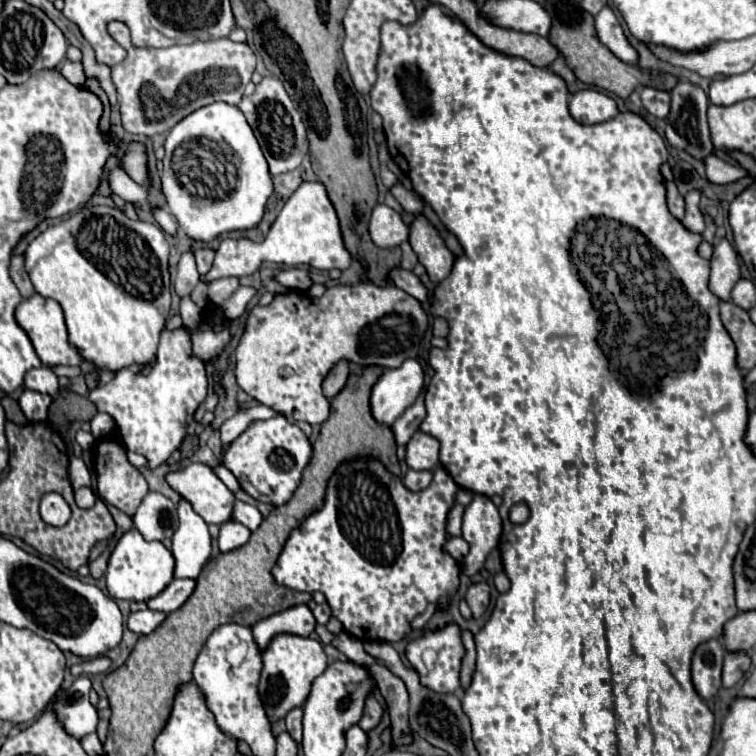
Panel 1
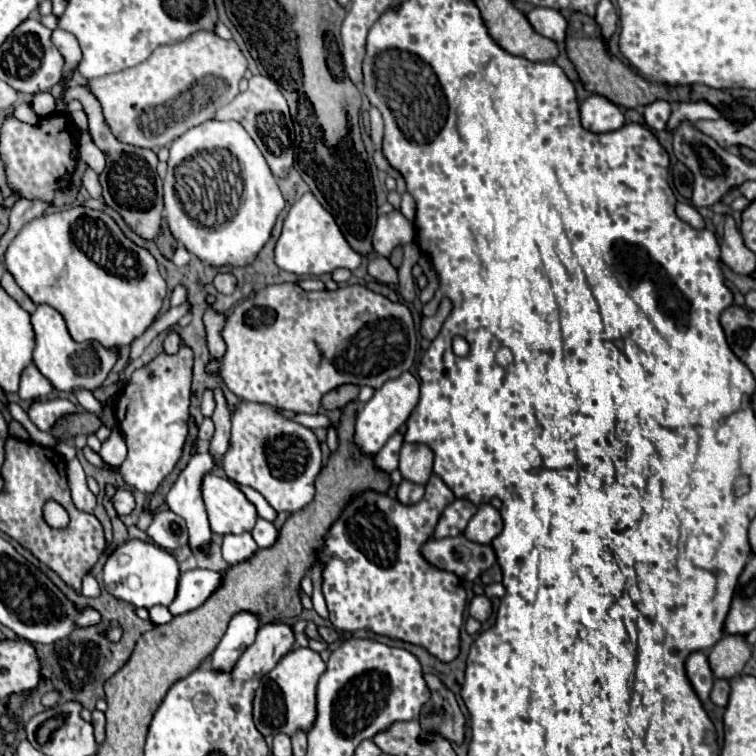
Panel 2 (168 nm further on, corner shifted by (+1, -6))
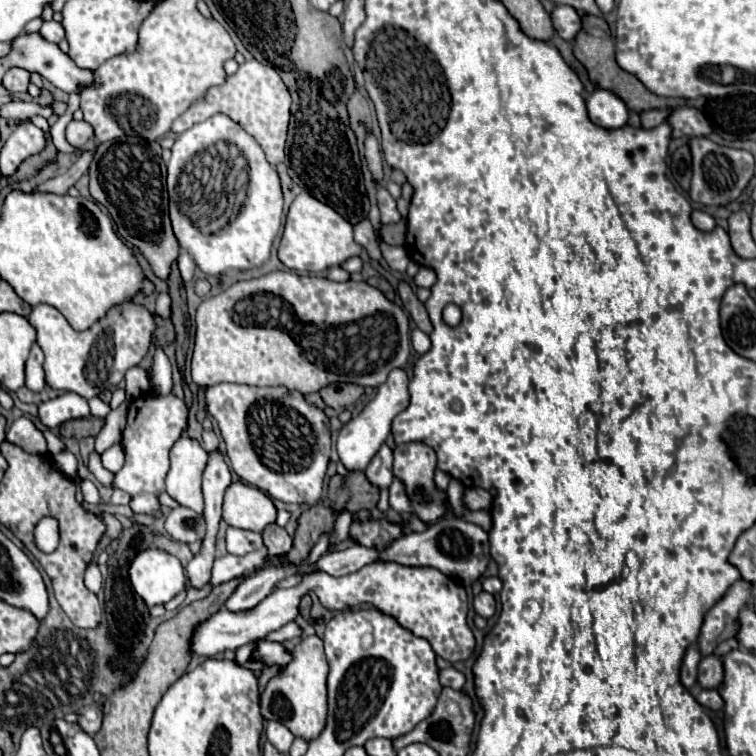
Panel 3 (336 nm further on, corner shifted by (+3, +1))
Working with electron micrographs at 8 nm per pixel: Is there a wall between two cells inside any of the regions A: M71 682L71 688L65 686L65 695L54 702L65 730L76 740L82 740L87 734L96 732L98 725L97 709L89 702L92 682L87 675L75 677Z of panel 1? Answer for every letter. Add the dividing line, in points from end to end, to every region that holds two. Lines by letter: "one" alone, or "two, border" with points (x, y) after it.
A: one

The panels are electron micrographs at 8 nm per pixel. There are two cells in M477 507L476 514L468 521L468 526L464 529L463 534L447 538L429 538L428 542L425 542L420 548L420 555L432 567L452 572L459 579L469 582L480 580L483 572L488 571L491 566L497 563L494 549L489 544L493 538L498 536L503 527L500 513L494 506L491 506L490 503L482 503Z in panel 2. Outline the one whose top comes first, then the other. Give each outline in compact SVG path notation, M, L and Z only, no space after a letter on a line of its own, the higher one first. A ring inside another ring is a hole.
M482 503L477 507L476 514L468 521L468 526L464 529L463 534L472 542L489 545L492 539L501 532L502 518L499 511L490 503Z
M464 534L447 538L429 538L420 548L426 562L441 571L452 572L461 580L476 582L497 563L492 546L468 540Z

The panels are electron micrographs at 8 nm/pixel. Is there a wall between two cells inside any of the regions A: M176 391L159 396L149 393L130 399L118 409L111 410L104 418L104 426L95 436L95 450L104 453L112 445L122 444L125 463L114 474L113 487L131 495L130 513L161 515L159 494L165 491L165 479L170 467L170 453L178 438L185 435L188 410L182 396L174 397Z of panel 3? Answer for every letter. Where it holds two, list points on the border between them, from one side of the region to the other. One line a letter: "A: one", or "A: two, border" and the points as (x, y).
A: two, border (128, 404), (126, 406), (126, 421), (121, 433), (121, 443)

